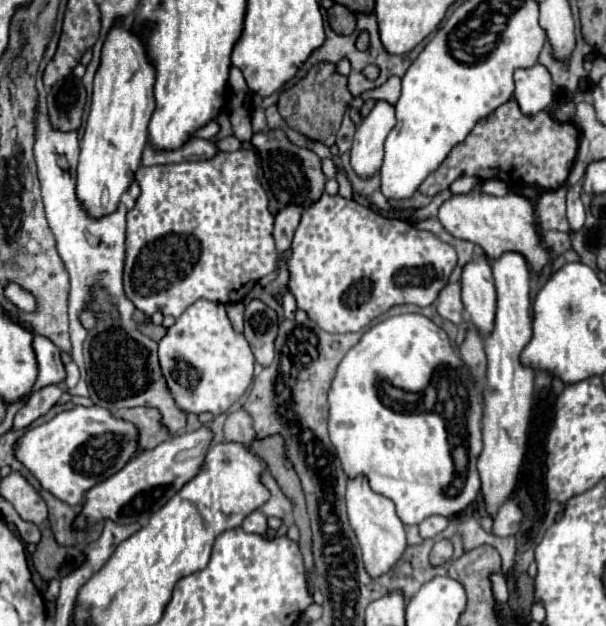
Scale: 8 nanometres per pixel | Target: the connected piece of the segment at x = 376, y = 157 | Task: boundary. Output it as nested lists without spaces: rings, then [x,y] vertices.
[[[377,100],[369,116],[357,126],[351,148],[351,166],[361,178],[369,178],[379,172],[383,162],[383,144],[393,126],[395,106],[385,100]]]

